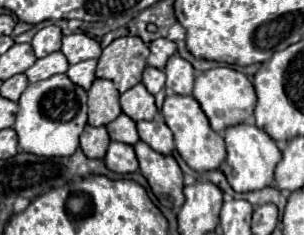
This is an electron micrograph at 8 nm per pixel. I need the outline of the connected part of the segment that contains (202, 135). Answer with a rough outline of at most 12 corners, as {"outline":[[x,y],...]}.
{"outline":[[168,95],[162,107],[176,151],[204,173],[226,159],[192,95]]}

